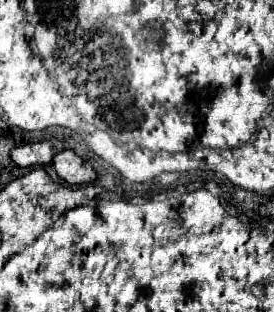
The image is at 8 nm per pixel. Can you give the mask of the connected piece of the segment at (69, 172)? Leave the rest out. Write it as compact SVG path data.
M66 149L54 157L54 169L60 179L70 185L92 183L96 179L96 171L84 159L80 159L72 149Z

